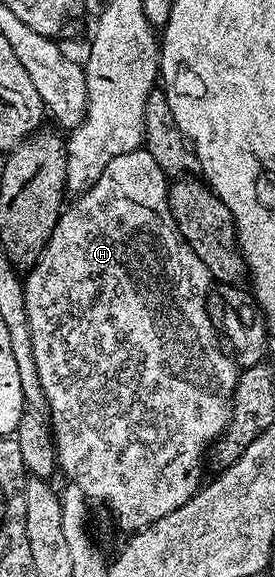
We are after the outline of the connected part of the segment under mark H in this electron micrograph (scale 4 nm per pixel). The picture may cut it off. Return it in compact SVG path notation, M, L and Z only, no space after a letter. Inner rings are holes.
M138 149L138 150L136 150L136 151L132 151L132 152L131 152L131 153L123 153L123 157L115 157L115 161L107 161L107 165L106 165L106 166L105 166L105 168L104 168L104 169L103 169L103 173L99 173L99 177L98 177L98 178L97 178L97 180L95 180L95 182L93 182L93 184L91 184L91 186L90 186L90 187L89 187L89 188L88 188L88 189L86 189L86 190L85 190L85 191L82 191L82 192L80 192L80 194L78 194L78 195L77 195L77 196L76 196L76 198L74 198L74 199L77 199L77 200L75 200L75 201L74 201L74 203L73 203L73 204L71 204L71 203L72 203L72 202L70 202L70 203L69 203L69 204L68 204L68 206L66 206L66 207L65 207L65 208L64 208L64 210L62 210L62 212L61 212L61 220L59 220L59 221L58 221L58 222L57 222L57 224L56 224L56 225L55 225L55 229L54 229L54 230L53 230L53 232L52 232L52 233L51 233L51 237L50 237L50 238L49 238L49 240L48 240L48 241L47 241L47 245L46 245L46 246L45 246L45 247L44 247L44 249L43 249L43 250L41 250L41 256L40 256L40 257L39 257L39 258L37 258L37 264L35 264L35 266L34 266L34 267L31 267L31 268L28 268L28 271L27 271L27 274L26 274L26 275L25 275L25 276L24 276L24 279L23 279L23 282L24 282L24 284L25 284L25 308L26 308L26 309L27 309L27 317L28 317L28 318L29 318L29 324L30 324L30 325L31 325L31 345L32 345L32 346L33 346L33 352L34 352L34 353L35 353L35 369L39 369L39 385L43 385L43 393L44 393L44 394L45 394L45 407L46 407L46 408L47 408L47 412L48 412L48 411L49 411L49 417L48 417L48 415L47 415L47 423L48 423L48 425L49 425L49 427L50 427L50 428L51 428L51 432L52 432L52 438L53 438L53 445L54 445L54 447L56 447L56 449L57 449L57 466L58 466L58 468L59 468L59 471L60 471L60 474L62 474L62 473L63 473L63 474L65 474L65 475L66 475L66 476L65 476L65 477L64 477L64 478L65 478L65 479L66 479L66 480L68 480L68 482L70 482L70 483L74 483L74 484L75 484L75 485L79 485L79 489L83 489L83 493L84 493L84 494L85 494L85 497L86 497L86 499L88 499L88 500L90 500L90 501L96 501L96 499L98 499L98 501L99 501L99 502L101 502L101 503L106 503L106 505L107 505L107 506L109 506L109 507L110 507L110 509L111 509L111 510L113 510L113 511L114 511L114 513L115 513L115 514L117 514L117 523L118 523L118 525L119 525L119 526L121 526L121 527L122 527L122 529L123 529L123 530L125 530L125 531L127 531L127 532L126 532L126 533L134 533L134 532L137 532L137 531L141 531L141 530L143 530L143 529L144 529L144 528L145 528L145 527L147 527L147 526L149 526L149 525L151 525L151 524L152 524L152 523L153 523L153 522L155 522L155 521L157 521L157 520L159 520L159 519L160 519L160 518L161 518L161 517L165 517L165 516L167 516L167 513L172 513L172 512L174 512L174 511L175 511L175 509L178 509L178 508L179 508L179 506L181 506L181 505L183 505L183 504L184 504L184 503L185 503L185 502L187 502L187 501L188 501L188 499L189 499L189 498L191 498L191 497L192 497L192 496L193 496L193 495L194 495L194 494L196 494L196 492L197 492L197 491L198 491L198 490L199 490L199 484L200 484L200 483L201 483L201 482L202 482L202 479L201 479L201 458L203 458L203 457L204 457L204 455L205 455L205 458L206 458L206 455L207 455L207 452L208 452L208 451L209 451L209 450L210 450L210 448L212 448L212 446L213 446L213 444L214 444L214 443L216 443L216 442L217 442L217 438L219 438L219 436L220 436L220 435L221 435L221 434L222 434L222 433L223 433L223 432L225 432L225 427L226 427L226 425L227 425L227 424L229 424L229 418L230 418L230 417L231 417L231 413L232 413L232 412L233 412L233 405L232 405L232 401L233 401L233 390L234 390L234 389L235 389L235 385L236 385L236 384L237 384L237 377L238 377L238 374L239 374L239 368L238 368L238 366L237 366L237 364L236 364L236 363L234 363L234 361L233 361L233 357L232 357L232 355L230 355L230 354L229 354L229 352L228 352L228 350L226 350L226 348L225 348L225 347L224 347L224 346L223 346L223 344L222 344L222 342L221 342L221 340L220 340L220 338L219 338L219 336L218 336L218 334L217 334L217 331L216 331L216 330L215 330L215 328L214 328L214 327L213 327L213 326L212 326L212 325L211 325L211 317L207 317L207 297L208 297L208 296L209 296L209 289L210 289L210 286L211 286L211 276L210 276L210 274L209 274L209 270L208 270L208 269L207 269L207 265L203 265L203 261L199 261L199 257L195 257L195 253L194 253L194 252L193 252L193 250L192 250L192 249L191 249L191 245L187 245L187 241L186 241L186 240L185 240L185 239L184 239L184 238L183 238L183 236L181 236L181 234L180 234L180 233L179 233L179 229L178 229L178 228L177 228L177 226L176 226L176 225L175 225L175 221L174 221L174 220L173 220L173 218L172 218L172 217L171 217L171 209L170 209L170 208L169 208L169 184L170 184L170 180L169 180L169 179L168 179L168 178L167 178L167 177L166 177L166 175L165 175L165 174L164 174L164 173L163 173L163 169L159 169L159 164L158 164L158 163L156 163L156 161L155 161L155 157L151 157L151 153L147 153L147 152L146 152L146 151L144 151L144 150L143 150L143 149Z

